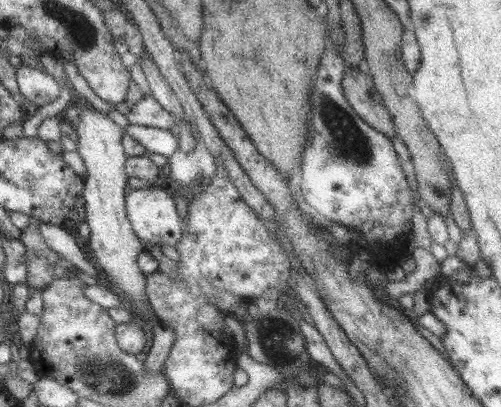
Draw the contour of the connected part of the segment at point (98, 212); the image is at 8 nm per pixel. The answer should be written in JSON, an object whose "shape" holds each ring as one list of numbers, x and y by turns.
{"shape":[[81,110,79,119,73,124,78,134,77,151,80,153,86,167,88,177,85,177,85,208,86,223,90,228,88,245,96,257,96,263,106,274,108,282,114,290,124,294,130,301,136,315,148,319,152,325,157,321,155,311,148,303,146,293,147,274,138,267,138,256,147,248,143,241,134,233,126,213,126,196,129,190,129,175,125,170,128,159,122,145,123,128,118,126,106,112,98,110]]}

